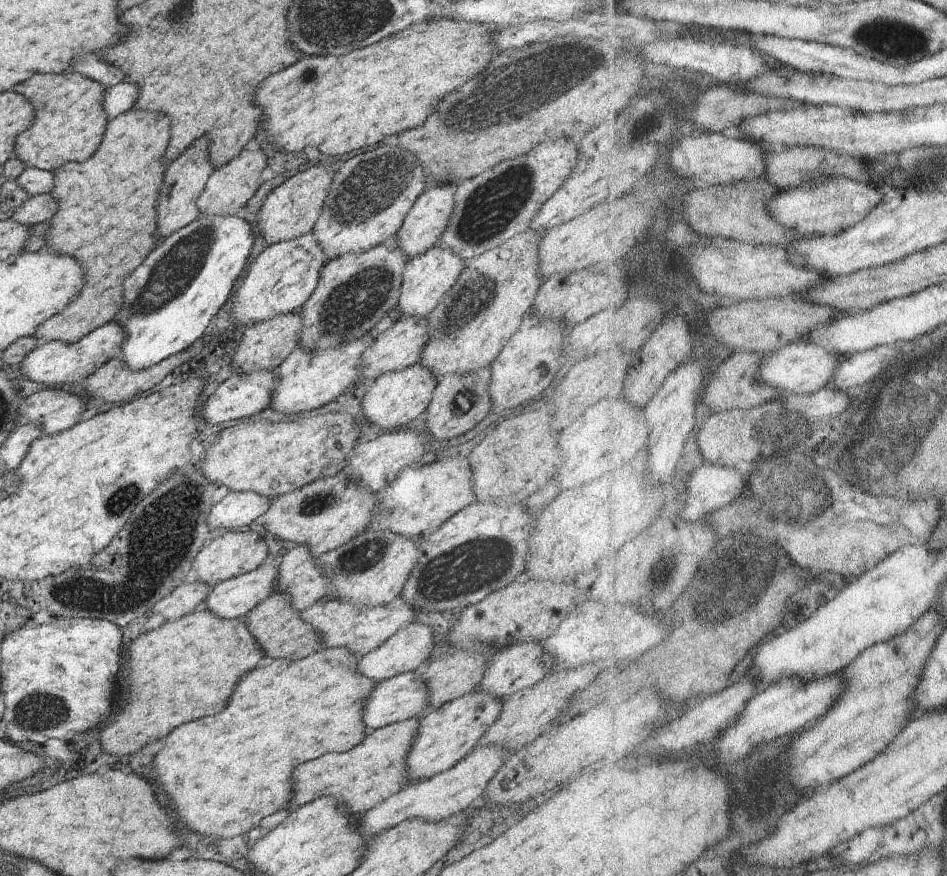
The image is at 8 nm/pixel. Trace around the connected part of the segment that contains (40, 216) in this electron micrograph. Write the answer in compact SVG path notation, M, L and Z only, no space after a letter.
M40 193L26 200L22 206L14 210L11 218L20 224L38 224L44 220L50 220L58 212L58 204L54 202L56 198L51 193Z

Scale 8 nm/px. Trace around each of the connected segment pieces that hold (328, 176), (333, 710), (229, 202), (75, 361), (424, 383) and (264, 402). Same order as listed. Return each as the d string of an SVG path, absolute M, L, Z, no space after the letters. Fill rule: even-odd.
M327 162L316 164L310 170L298 172L296 176L286 180L268 195L264 204L260 206L258 224L256 224L260 236L266 238L268 245L276 244L282 240L290 240L290 238L298 238L313 230L318 222L318 216L322 212L324 200L330 194L328 190L330 190L337 166L337 164L333 165Z
M340 646L330 647L322 649L317 653L313 653L297 660L286 660L286 658L278 658L276 660L268 660L256 667L252 672L249 672L238 682L228 706L216 714L216 716L206 716L206 718L200 718L200 720L194 720L190 724L182 724L178 726L176 730L172 730L166 740L164 740L164 746L162 750L154 756L154 762L152 762L152 770L154 770L154 786L158 786L160 790L166 792L168 800L170 800L170 808L176 810L176 814L182 818L184 824L188 824L194 832L198 832L200 836L210 836L210 840L214 838L226 839L232 838L238 834L248 833L252 828L259 826L258 824L263 818L271 816L276 812L282 810L289 810L290 802L292 802L292 792L294 792L294 778L292 778L292 772L298 768L301 764L306 764L311 760L324 756L325 754L332 752L344 752L358 746L361 740L364 740L369 735L368 728L364 724L364 714L362 714L362 708L370 696L370 692L378 686L378 680L372 680L364 674L358 672L359 658L356 654L348 652L346 648L340 648ZM182 796L188 796L190 802L182 804Z
M262 148L256 150L242 149L240 154L224 164L224 166L215 169L212 176L206 183L206 188L202 196L198 196L196 206L201 209L201 216L226 216L234 215L242 206L245 206L248 200L254 196L260 184L262 171L268 166L269 154Z
M111 321L104 326L90 332L75 343L62 342L62 340L41 342L38 348L34 348L22 362L20 362L20 372L38 384L45 384L45 387L60 386L60 384L81 383L88 376L94 374L100 366L116 358L120 354L122 342L124 342L124 328L120 324Z
M419 363L402 370L384 372L367 388L362 398L362 414L370 424L381 428L382 433L385 430L407 428L414 418L418 418L430 406L437 383L434 376Z
M256 370L256 372L233 374L230 378L217 386L216 391L211 394L204 403L204 408L200 416L204 418L204 425L222 424L222 422L234 422L263 414L274 404L274 389L278 384L278 376L274 374L275 370Z

